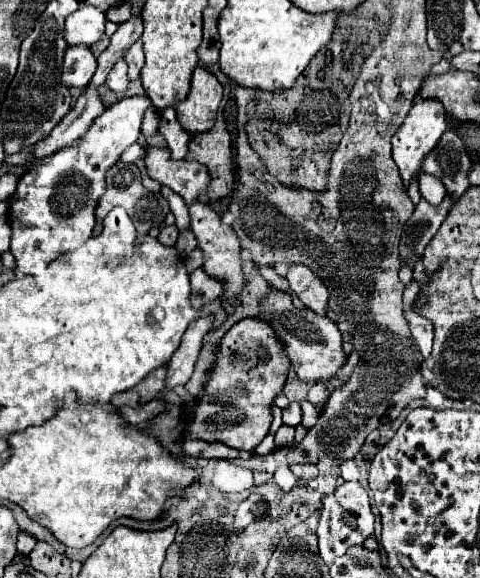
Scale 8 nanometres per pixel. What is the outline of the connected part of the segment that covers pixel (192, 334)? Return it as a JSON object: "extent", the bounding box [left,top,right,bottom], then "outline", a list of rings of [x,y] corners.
{"extent":[166,318,212,390],"outline":[[[202,318],[190,324],[186,330],[180,348],[174,352],[174,356],[168,362],[168,374],[166,374],[166,390],[172,390],[176,386],[186,384],[192,378],[194,364],[198,360],[200,348],[202,348],[202,338],[206,336],[212,320]]]}

